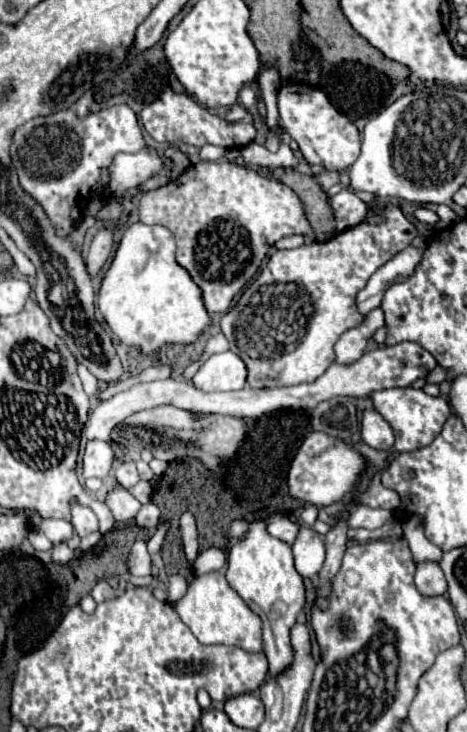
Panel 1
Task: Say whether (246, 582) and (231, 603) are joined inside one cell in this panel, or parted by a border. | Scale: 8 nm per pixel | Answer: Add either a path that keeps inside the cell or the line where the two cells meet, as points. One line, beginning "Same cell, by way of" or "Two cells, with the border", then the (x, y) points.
Two cells, with the border (224, 572), (228, 585), (262, 619), (263, 654)

